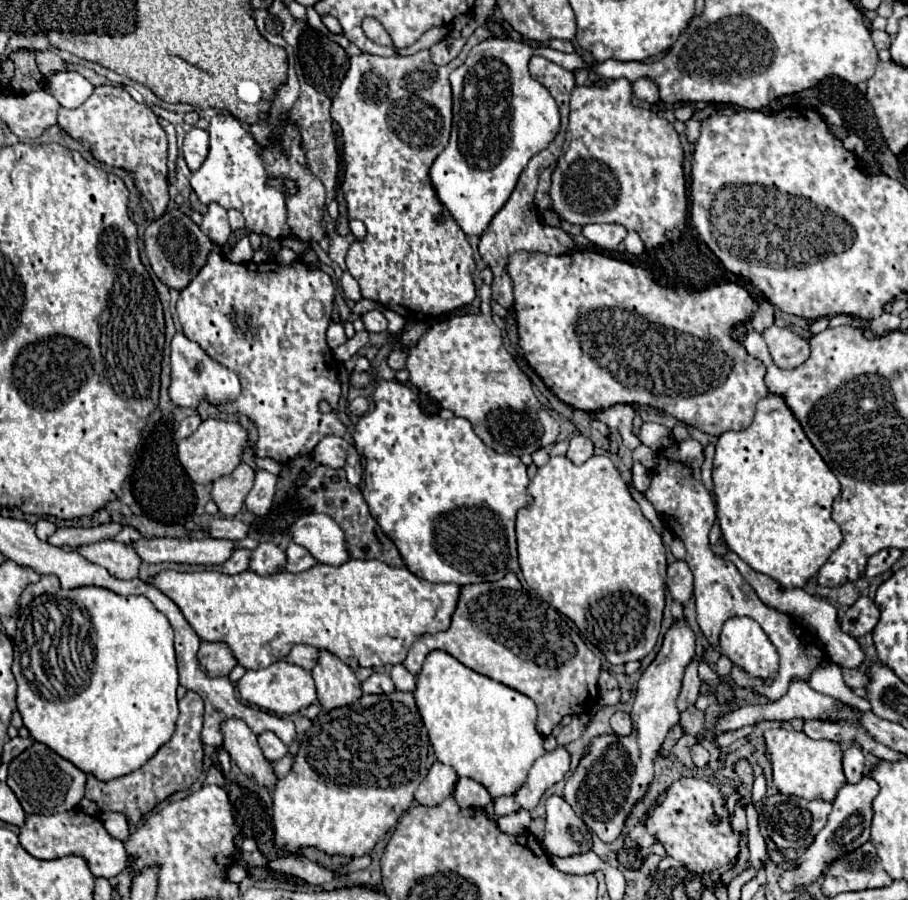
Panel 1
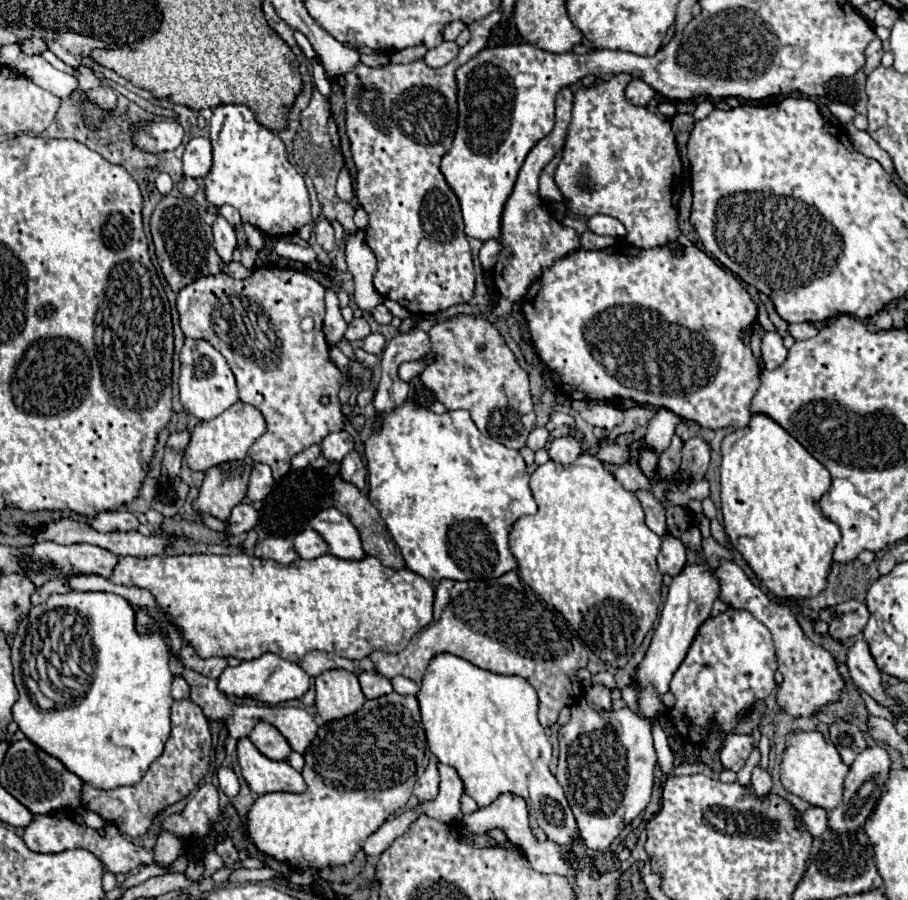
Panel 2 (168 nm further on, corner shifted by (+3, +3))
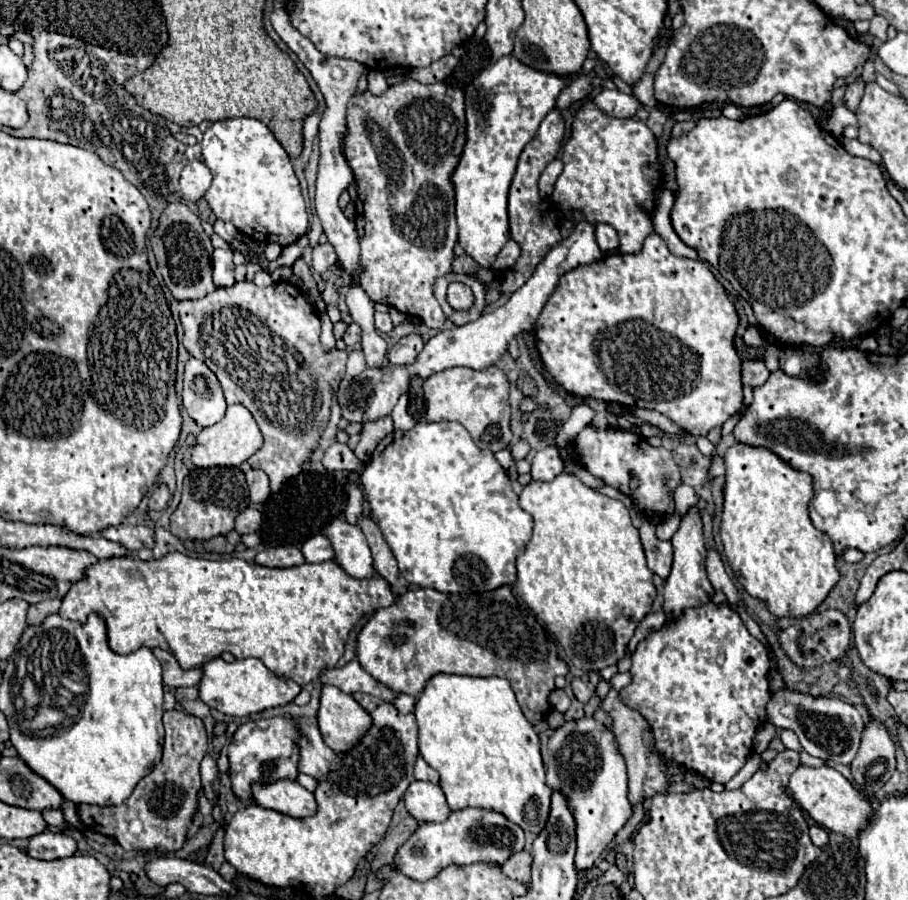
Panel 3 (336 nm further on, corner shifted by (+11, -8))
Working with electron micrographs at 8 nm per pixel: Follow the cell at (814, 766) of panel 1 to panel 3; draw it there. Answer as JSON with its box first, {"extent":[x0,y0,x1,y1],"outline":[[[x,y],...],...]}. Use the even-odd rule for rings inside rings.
{"extent":[789,765,873,837],"outline":[[[801,765],[789,779],[789,789],[795,801],[827,831],[841,833],[845,837],[857,837],[871,821],[873,809],[871,803],[857,791],[839,771],[829,765],[823,767],[805,767]]]}

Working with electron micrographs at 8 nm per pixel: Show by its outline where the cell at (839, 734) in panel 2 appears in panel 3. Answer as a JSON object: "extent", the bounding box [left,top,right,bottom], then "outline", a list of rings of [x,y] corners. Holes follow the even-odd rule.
{"extent":[767,689,863,765],"outline":[[[781,689],[773,693],[767,705],[767,715],[775,727],[795,731],[801,747],[813,757],[821,757],[829,763],[849,765],[859,751],[863,719],[861,713],[843,699],[813,697],[795,689]]]}

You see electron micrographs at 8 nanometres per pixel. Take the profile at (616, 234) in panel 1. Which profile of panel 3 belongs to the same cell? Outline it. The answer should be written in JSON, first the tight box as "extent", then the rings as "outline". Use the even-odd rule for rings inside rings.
{"extent":[595,223,619,251],"outline":[[[599,223],[595,235],[597,235],[597,245],[601,247],[601,251],[615,251],[617,249],[619,237],[617,237],[617,231],[611,225]]]}

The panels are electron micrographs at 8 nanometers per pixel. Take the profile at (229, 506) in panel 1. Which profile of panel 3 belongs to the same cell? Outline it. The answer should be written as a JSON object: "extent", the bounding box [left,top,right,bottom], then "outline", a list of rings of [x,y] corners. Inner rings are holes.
{"extent":[169,467,249,541],"outline":[[[207,467],[193,469],[183,481],[183,493],[177,509],[171,513],[169,531],[185,541],[199,539],[209,541],[217,535],[227,535],[235,527],[235,517],[249,507],[249,489],[245,483],[245,475],[237,467]]]}

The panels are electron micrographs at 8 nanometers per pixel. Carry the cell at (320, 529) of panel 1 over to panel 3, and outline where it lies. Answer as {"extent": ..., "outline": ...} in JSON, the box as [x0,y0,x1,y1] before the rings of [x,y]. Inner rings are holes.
{"extent":[325,519,377,579],"outline":[[[335,519],[325,531],[327,539],[333,543],[335,561],[357,579],[375,577],[377,571],[373,567],[371,549],[367,545],[365,533],[357,525],[349,525],[343,519]]]}

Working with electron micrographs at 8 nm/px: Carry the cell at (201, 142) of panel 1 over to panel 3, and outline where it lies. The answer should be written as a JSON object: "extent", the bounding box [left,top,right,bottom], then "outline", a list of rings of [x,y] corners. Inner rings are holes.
{"extent":[181,161,211,203],"outline":[[[193,161],[183,169],[181,193],[185,201],[197,203],[209,187],[211,187],[211,171],[203,161]]]}

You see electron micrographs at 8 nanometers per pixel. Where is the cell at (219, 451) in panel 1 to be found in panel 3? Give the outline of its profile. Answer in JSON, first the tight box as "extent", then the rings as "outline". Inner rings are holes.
{"extent":[193,405,263,467],"outline":[[[229,405],[227,413],[221,421],[217,421],[211,427],[205,427],[195,441],[193,447],[193,463],[197,467],[239,467],[243,461],[247,461],[259,447],[263,445],[263,435],[253,419],[253,415],[243,405]]]}

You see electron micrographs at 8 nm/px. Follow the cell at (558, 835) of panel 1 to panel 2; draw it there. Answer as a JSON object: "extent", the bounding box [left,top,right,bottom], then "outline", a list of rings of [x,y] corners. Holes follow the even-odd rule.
{"extent":[417,654,579,846],"outline":[[[437,654],[427,666],[417,700],[421,708],[421,722],[429,742],[429,750],[437,756],[439,762],[449,764],[459,772],[465,784],[465,792],[477,802],[479,808],[485,808],[485,804],[491,804],[503,792],[513,792],[525,798],[529,814],[535,816],[539,828],[547,834],[549,840],[569,846],[573,840],[579,838],[579,828],[565,800],[563,788],[549,772],[551,742],[537,720],[537,694],[525,678],[499,676],[477,668],[459,656]]]}

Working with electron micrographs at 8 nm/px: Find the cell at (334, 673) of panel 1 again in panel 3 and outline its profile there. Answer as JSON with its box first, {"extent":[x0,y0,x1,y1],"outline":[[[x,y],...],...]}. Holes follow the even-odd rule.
{"extent":[317,685,373,755],"outline":[[[323,685],[317,725],[325,743],[337,755],[345,755],[369,731],[369,723],[373,723],[369,713],[349,693],[333,685]]]}

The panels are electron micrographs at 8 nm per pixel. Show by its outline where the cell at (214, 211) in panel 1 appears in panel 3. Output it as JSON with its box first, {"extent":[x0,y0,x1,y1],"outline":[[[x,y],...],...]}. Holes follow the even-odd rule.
{"extent":[213,249,235,287],"outline":[[[215,249],[213,253],[213,283],[217,287],[231,287],[235,283],[233,273],[233,251],[231,249]]]}

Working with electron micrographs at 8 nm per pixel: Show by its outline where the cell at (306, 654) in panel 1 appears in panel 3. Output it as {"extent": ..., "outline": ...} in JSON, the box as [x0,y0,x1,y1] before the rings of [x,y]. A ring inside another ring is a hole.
{"extent":[321,661,397,701],"outline":[[[351,661],[347,663],[343,669],[325,669],[321,671],[321,683],[323,685],[335,685],[345,693],[367,693],[367,695],[375,695],[381,701],[395,701],[397,693],[391,691],[389,687],[385,687],[383,683],[379,683],[377,679],[373,679],[367,671],[363,671],[363,667],[359,665],[359,661]]]}

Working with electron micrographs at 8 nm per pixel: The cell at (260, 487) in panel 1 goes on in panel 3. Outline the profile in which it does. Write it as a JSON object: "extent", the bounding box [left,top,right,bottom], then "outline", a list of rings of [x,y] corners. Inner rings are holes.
{"extent":[247,469,271,503],"outline":[[[251,469],[247,473],[247,485],[249,485],[249,497],[253,503],[263,503],[271,493],[269,477],[261,469]]]}

